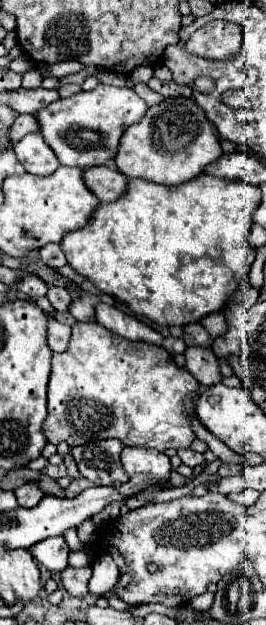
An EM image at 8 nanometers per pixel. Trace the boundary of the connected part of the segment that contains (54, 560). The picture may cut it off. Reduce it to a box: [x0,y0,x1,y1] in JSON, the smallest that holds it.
[30,537,68,573]

